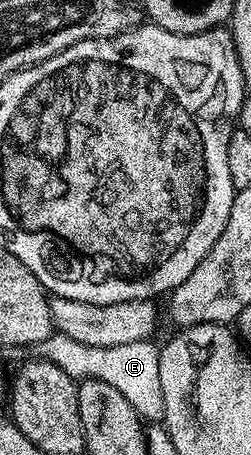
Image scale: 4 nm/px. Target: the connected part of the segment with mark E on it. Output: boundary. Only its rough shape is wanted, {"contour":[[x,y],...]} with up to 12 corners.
{"contour":[[56,331],[30,346],[77,381],[101,379],[144,422],[163,419],[160,348],[89,347]]}

